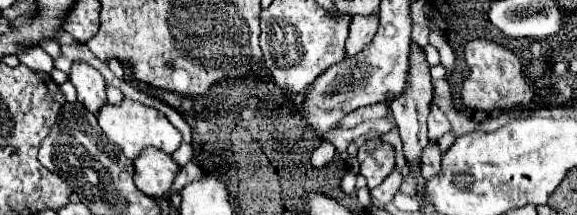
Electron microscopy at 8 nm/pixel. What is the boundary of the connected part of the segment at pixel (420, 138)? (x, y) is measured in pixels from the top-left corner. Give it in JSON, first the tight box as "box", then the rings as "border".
{"box":[393,42,433,172],"border":[[[415,42],[411,44],[411,88],[407,88],[407,92],[399,98],[393,100],[393,118],[397,120],[399,132],[401,132],[401,140],[403,140],[403,150],[405,150],[405,158],[409,160],[409,170],[419,172],[419,158],[423,148],[427,146],[429,138],[427,138],[427,114],[429,114],[429,102],[433,98],[433,84],[431,84],[431,76],[429,76],[429,64],[425,60],[425,52],[421,46],[417,46]]]}

